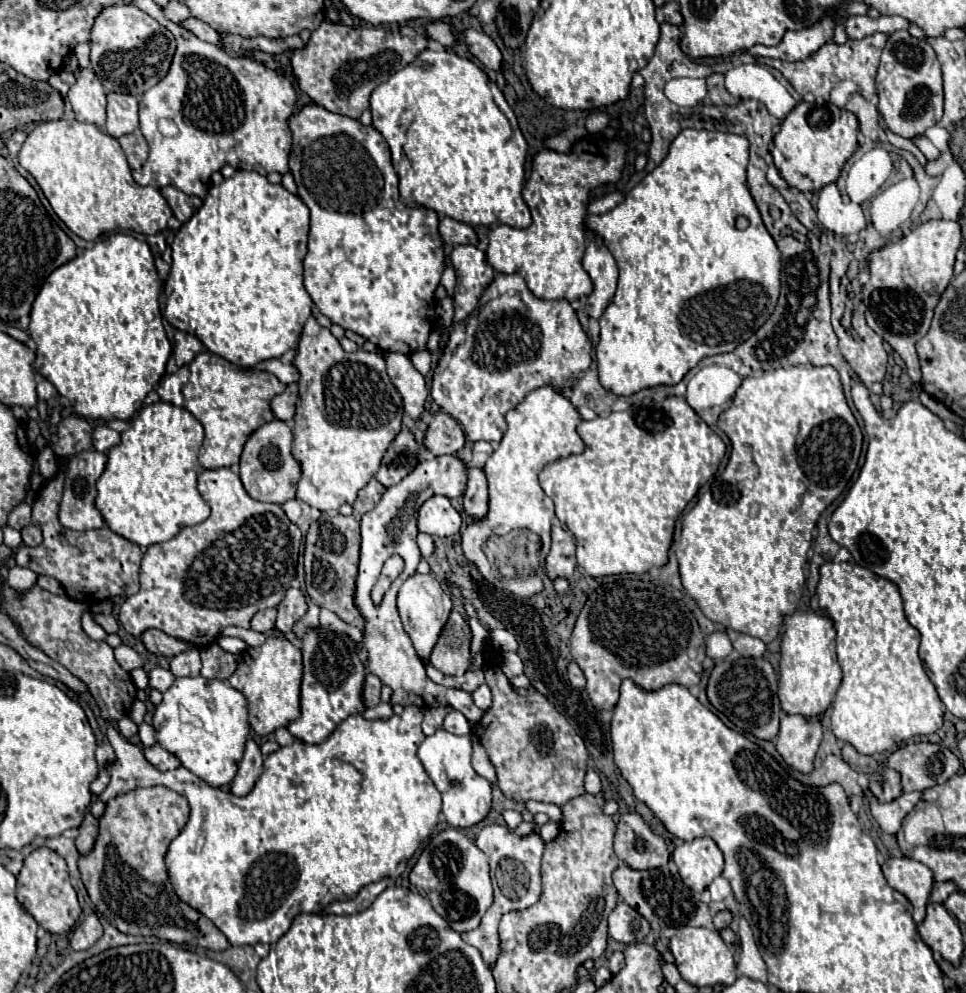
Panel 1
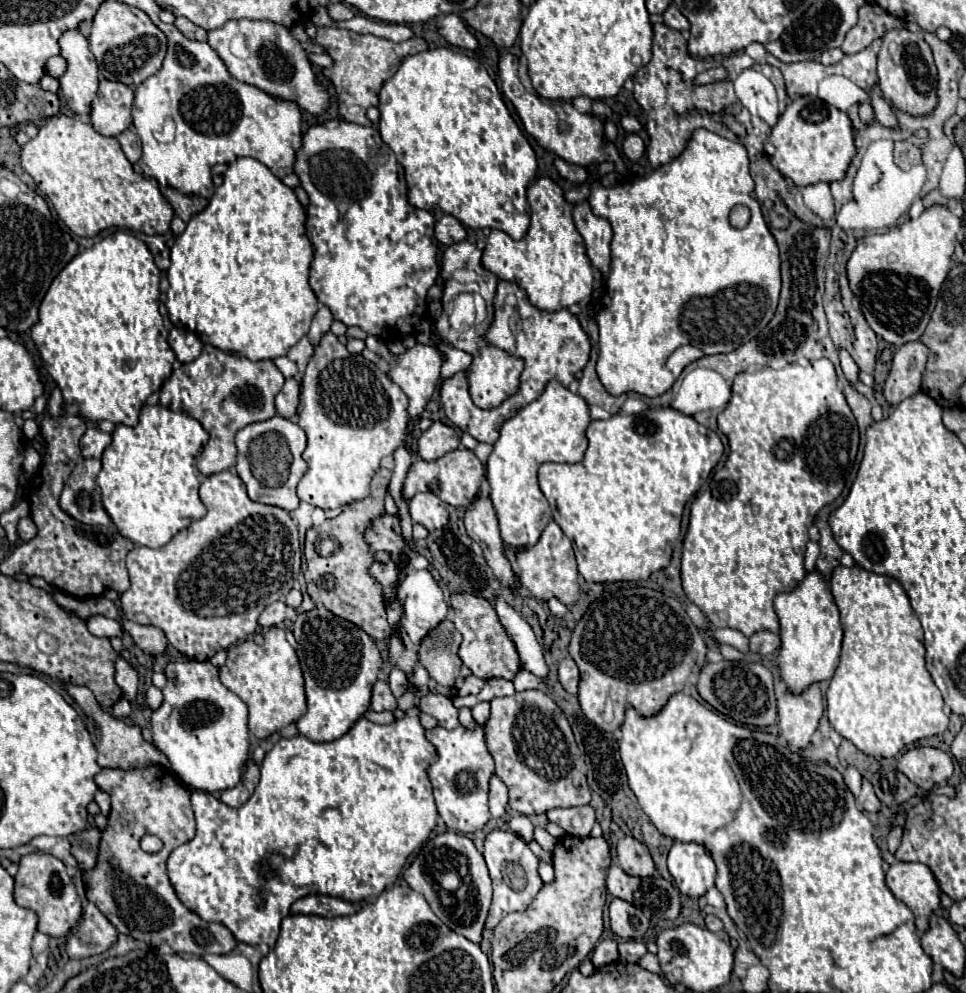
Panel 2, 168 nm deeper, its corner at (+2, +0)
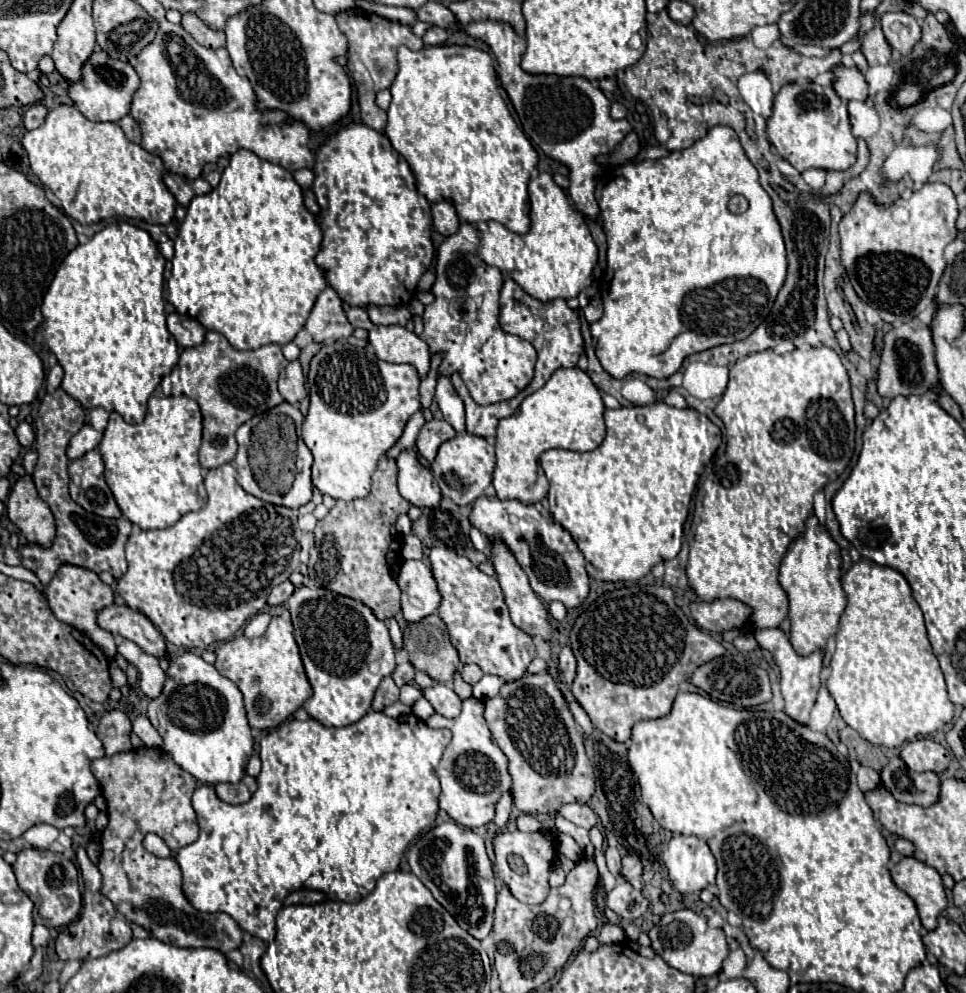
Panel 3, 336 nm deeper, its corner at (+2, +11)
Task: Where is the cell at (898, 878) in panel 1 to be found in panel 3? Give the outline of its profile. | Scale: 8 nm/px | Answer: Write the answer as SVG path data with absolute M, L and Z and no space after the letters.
M909 856L901 858L901 862L891 868L891 878L897 888L915 900L921 924L927 930L933 930L937 926L939 912L947 906L941 874L925 862Z

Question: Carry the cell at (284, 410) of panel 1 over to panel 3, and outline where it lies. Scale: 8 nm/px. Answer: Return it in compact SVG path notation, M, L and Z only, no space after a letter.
M293 360L287 364L285 372L279 376L279 392L285 398L285 402L297 406L301 398L305 398L305 378L301 372L299 360Z

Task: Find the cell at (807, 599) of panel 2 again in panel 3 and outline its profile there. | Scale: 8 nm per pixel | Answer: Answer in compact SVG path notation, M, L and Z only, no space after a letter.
M811 516L807 520L805 532L791 542L779 568L779 584L789 598L789 620L791 620L789 640L797 654L807 656L815 650L825 650L827 640L837 634L839 618L847 604L839 578L841 578L839 546L831 540L827 530L819 526L817 518Z

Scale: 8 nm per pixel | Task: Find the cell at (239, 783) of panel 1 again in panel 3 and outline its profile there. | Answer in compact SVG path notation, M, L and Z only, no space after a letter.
M245 774L243 780L237 782L237 784L217 784L215 786L217 796L223 802L229 802L229 804L247 802L255 790L257 790L257 780L253 776L249 776L249 774Z

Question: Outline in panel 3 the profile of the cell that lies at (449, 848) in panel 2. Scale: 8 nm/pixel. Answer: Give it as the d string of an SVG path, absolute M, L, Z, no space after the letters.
M443 822L425 832L407 852L411 872L431 890L433 898L447 910L457 924L471 936L483 940L493 926L493 908L497 900L495 874L485 852L483 836L455 822Z

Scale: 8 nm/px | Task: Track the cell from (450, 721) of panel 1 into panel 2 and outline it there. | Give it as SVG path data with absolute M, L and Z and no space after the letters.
M431 679L429 683L435 683L430 687L429 694L425 697L421 697L421 703L419 703L419 711L431 715L437 719L437 723L445 729L455 729L459 725L459 719L457 719L457 709L453 705L453 701L445 695L441 695L437 692L437 683Z

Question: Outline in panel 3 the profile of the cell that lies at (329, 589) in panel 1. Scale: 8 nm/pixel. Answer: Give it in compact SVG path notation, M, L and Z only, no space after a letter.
M383 456L379 460L377 472L373 474L373 488L367 498L361 500L337 500L337 504L329 510L329 514L317 522L313 534L315 534L315 544L313 544L313 554L309 560L309 578L313 580L315 586L327 588L331 592L337 592L341 596L353 598L367 608L379 618L379 620L389 620L399 614L399 586L391 578L391 564L399 558L399 548L401 548L401 534L395 530L395 518L403 512L409 510L409 502L399 494L397 490L397 464L393 458Z

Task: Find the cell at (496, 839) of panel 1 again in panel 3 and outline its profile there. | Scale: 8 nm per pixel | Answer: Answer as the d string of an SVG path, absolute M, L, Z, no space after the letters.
M499 830L493 838L495 872L509 892L523 904L541 904L549 894L549 870L555 860L555 844L547 832Z

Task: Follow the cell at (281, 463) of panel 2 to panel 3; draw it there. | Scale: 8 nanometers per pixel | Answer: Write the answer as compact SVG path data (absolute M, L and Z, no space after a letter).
M281 402L265 414L257 414L237 430L237 456L233 458L233 466L237 470L237 482L241 488L263 502L271 502L277 506L299 508L311 500L313 484L311 484L311 464L313 456L301 438L303 414L297 406L289 402Z

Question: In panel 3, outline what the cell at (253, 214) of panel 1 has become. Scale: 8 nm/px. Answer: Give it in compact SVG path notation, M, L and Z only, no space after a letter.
M237 150L221 174L219 186L209 194L195 196L187 206L185 222L175 238L167 300L179 314L193 316L203 328L223 334L237 350L255 350L265 344L283 346L305 326L319 292L327 288L325 274L315 264L321 238L321 228L305 208L293 174L249 150Z

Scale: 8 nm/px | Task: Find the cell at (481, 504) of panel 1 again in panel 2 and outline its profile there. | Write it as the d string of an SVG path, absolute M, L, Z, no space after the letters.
M479 497L465 513L465 527L473 541L477 541L483 549L483 557L491 567L493 575L507 587L515 587L515 573L511 569L511 561L505 555L505 543L499 533L497 515L489 497Z

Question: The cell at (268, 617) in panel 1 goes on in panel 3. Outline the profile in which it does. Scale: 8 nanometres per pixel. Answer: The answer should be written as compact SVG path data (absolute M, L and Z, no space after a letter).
M289 580L283 582L283 584L279 584L279 586L275 586L271 590L269 598L267 598L267 604L269 606L281 606L281 604L285 604L285 600L289 600L289 596L293 594L293 590L295 590L295 586Z

